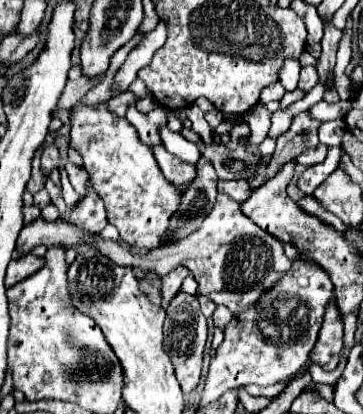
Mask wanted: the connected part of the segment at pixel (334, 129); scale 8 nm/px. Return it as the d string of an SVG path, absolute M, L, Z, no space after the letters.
M333 119L327 123L321 123L319 127L319 141L323 145L341 145L343 135L345 135L345 121L343 119Z

